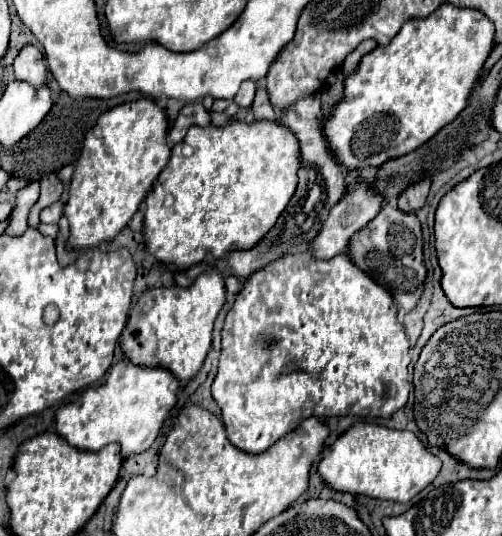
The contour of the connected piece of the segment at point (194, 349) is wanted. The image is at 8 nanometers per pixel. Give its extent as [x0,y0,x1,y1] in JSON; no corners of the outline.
[119,270,225,382]

